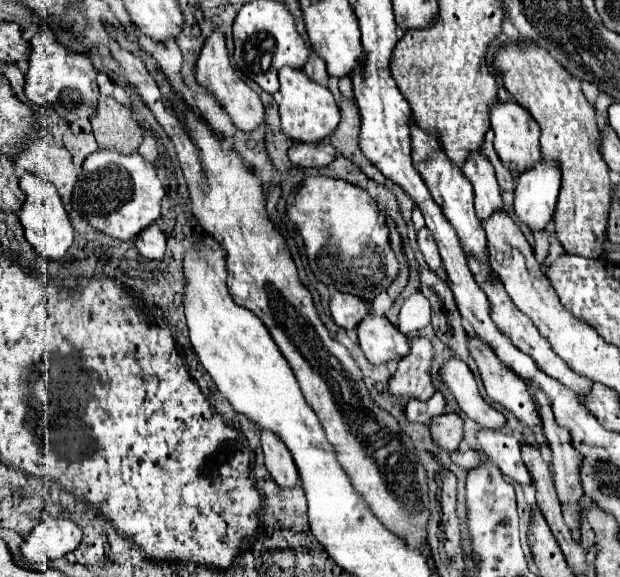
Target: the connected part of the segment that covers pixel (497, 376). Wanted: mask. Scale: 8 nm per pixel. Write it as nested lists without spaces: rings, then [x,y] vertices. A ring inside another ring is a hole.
[[[468,338],[468,348],[470,348],[472,358],[476,360],[476,366],[478,366],[478,370],[480,370],[480,376],[482,376],[482,382],[484,382],[484,388],[486,388],[486,394],[490,396],[490,400],[496,402],[496,404],[500,404],[500,406],[506,408],[508,412],[512,412],[526,428],[530,428],[530,430],[534,432],[534,436],[536,436],[536,446],[538,446],[540,450],[546,450],[546,448],[548,448],[548,442],[546,442],[544,430],[542,430],[542,426],[540,426],[540,416],[538,416],[536,404],[534,404],[528,388],[524,386],[524,382],[522,382],[512,370],[508,370],[508,368],[496,358],[496,354],[490,350],[490,346],[484,344],[482,340]]]

